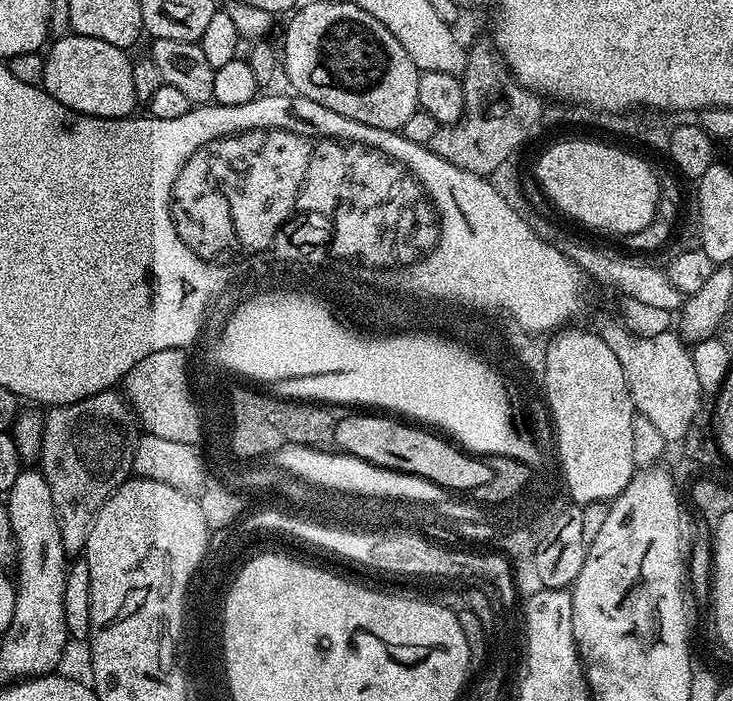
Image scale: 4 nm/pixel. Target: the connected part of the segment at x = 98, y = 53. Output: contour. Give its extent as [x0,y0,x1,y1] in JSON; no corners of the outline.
[42,34,137,120]

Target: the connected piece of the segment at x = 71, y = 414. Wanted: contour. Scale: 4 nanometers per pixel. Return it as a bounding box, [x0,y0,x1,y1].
[38,392,142,554]

